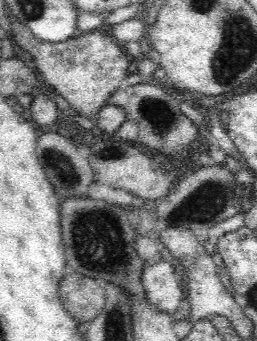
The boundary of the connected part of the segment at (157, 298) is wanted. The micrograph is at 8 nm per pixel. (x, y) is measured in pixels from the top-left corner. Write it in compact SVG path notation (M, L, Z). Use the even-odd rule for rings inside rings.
M161 258L154 264L146 265L142 272L142 283L146 299L155 306L157 311L172 315L178 310L183 294L183 283L171 261Z

